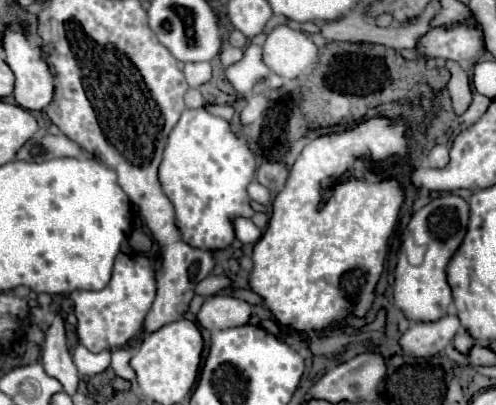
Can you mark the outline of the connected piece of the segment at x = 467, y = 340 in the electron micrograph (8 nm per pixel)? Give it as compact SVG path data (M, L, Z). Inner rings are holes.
M461 330L461 332L455 336L455 348L457 348L459 352L463 352L463 354L467 354L473 344L475 344L475 340L473 340L465 330Z

